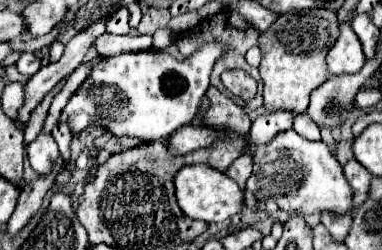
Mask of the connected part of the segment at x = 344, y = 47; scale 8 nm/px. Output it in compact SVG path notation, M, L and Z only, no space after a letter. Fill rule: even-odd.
M349 24L339 26L339 38L327 54L327 66L331 74L353 74L359 72L365 64L365 56L361 52L361 42L355 36Z

